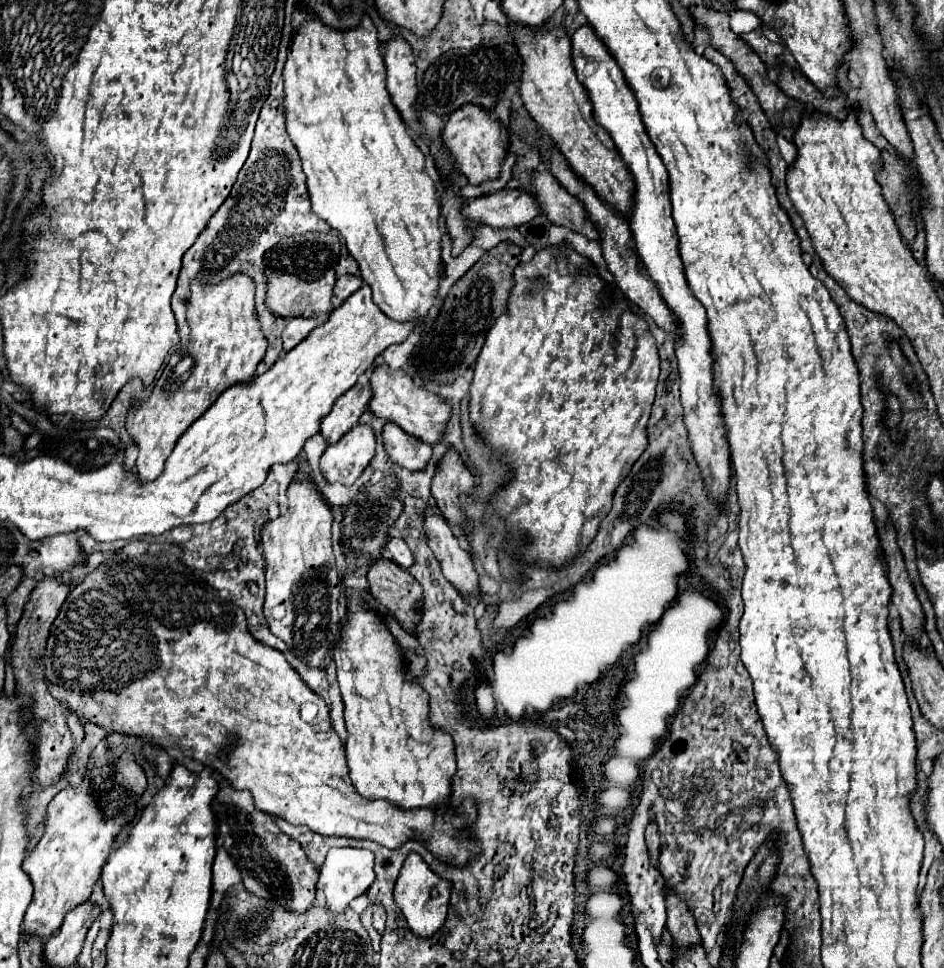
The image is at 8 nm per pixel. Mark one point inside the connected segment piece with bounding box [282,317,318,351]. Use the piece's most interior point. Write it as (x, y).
(297, 329)

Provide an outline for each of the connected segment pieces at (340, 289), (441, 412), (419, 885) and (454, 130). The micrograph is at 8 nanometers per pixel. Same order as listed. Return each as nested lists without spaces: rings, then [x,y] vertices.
[[[342,275],[338,277],[336,281],[336,287],[334,287],[334,297],[340,299],[340,301],[346,301],[354,291],[358,291],[362,287],[362,279],[356,277],[356,275]]]
[[[386,365],[378,367],[372,373],[370,385],[372,385],[370,409],[376,417],[396,423],[408,435],[414,435],[416,439],[422,439],[428,445],[436,445],[440,441],[440,437],[446,431],[450,413],[452,413],[452,405],[446,399],[442,399],[436,393],[426,391],[424,387],[416,387],[412,377],[408,373],[404,373],[402,369],[390,369]]]
[[[412,853],[412,855],[408,855],[408,859],[400,871],[400,877],[396,881],[394,899],[400,907],[400,911],[404,913],[406,921],[410,923],[410,929],[418,937],[430,937],[444,925],[444,919],[448,913],[450,883],[446,879],[440,879],[438,875],[434,875],[418,853]]]
[[[466,103],[466,107],[460,107],[446,123],[444,143],[452,151],[458,169],[468,177],[468,181],[472,185],[480,185],[484,181],[498,177],[500,163],[506,155],[506,151],[504,151],[506,143],[504,143],[502,125],[492,119],[490,111],[486,111],[474,103]]]

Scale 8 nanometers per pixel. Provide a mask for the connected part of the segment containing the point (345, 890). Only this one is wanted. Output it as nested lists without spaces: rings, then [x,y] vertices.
[[[332,849],[326,855],[324,865],[320,867],[320,879],[316,889],[320,889],[326,897],[328,907],[332,913],[340,913],[348,907],[348,903],[366,893],[368,887],[374,883],[374,853],[368,849]]]

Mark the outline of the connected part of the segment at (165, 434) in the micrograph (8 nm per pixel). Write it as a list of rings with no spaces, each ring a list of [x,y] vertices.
[[[242,273],[228,277],[218,285],[192,281],[188,303],[188,325],[192,329],[190,343],[170,357],[152,395],[142,403],[132,405],[126,417],[126,429],[140,447],[136,471],[142,481],[154,481],[162,473],[164,461],[172,453],[178,437],[218,399],[224,389],[252,379],[256,365],[268,347],[256,317],[254,293],[256,283]]]

